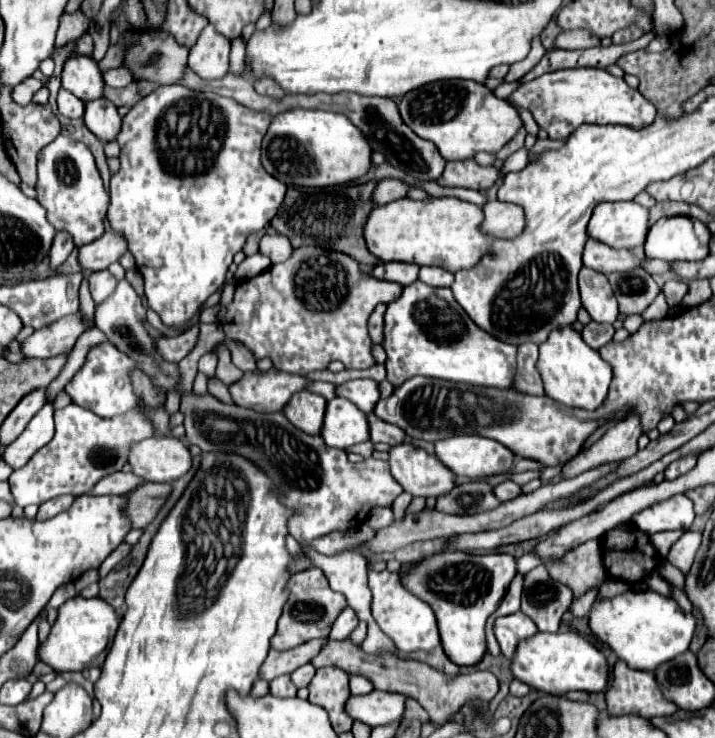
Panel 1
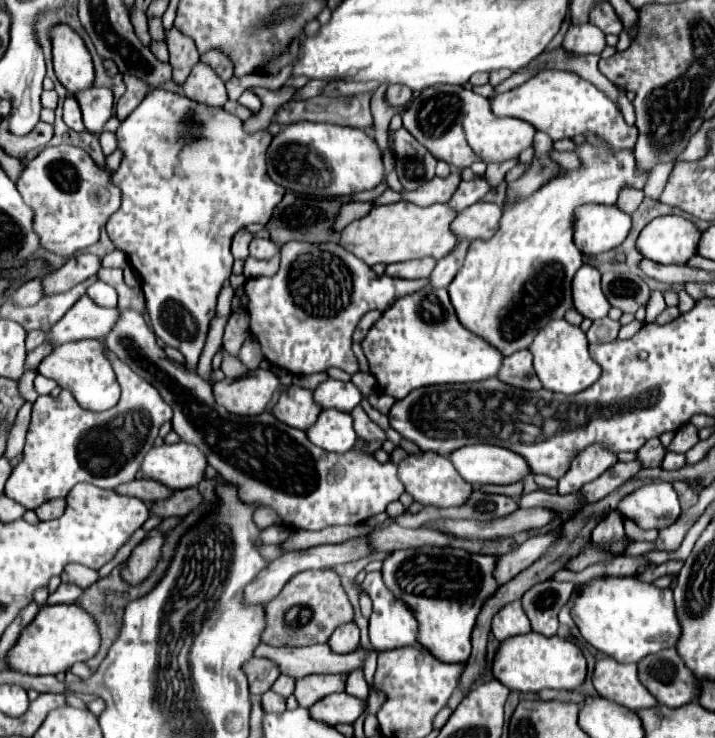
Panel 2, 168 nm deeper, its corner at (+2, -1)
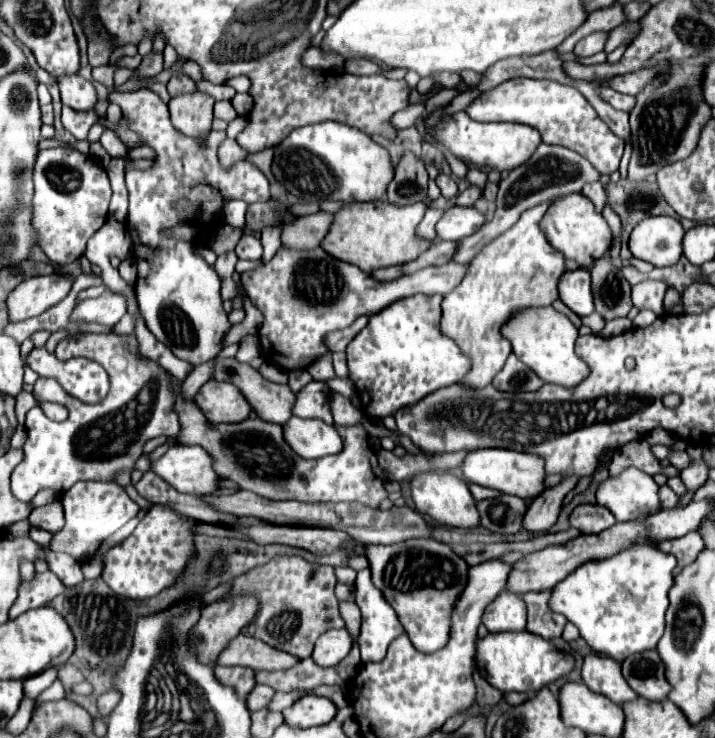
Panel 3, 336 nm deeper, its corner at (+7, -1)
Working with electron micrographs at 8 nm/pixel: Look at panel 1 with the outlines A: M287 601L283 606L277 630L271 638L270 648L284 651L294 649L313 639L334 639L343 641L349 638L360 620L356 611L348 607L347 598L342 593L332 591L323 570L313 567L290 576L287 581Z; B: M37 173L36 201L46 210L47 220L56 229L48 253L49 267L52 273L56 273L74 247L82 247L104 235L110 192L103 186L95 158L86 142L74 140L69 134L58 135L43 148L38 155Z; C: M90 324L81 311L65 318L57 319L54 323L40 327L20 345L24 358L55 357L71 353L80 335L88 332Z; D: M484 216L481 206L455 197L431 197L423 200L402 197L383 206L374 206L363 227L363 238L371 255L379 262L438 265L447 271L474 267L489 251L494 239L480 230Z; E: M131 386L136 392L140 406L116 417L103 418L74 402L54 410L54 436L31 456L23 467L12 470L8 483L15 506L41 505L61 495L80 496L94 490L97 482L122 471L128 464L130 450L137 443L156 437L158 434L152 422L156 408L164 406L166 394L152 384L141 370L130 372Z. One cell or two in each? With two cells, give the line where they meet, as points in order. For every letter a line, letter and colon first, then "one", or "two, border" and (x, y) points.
A: two, border (347, 605), (332, 623), (328, 637)
B: two, border (56, 232), (62, 230), (67, 233), (75, 246)
C: one
D: one
E: one

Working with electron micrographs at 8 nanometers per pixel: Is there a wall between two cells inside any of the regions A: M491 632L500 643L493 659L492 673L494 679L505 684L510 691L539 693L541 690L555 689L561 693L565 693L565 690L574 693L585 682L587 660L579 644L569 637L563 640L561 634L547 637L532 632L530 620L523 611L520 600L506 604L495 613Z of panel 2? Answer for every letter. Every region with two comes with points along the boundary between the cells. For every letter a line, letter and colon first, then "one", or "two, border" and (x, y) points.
A: two, border (531, 632), (512, 635), (499, 642)

